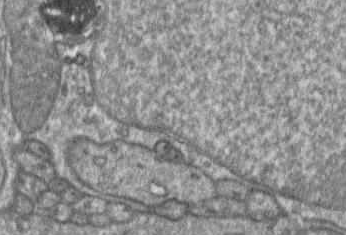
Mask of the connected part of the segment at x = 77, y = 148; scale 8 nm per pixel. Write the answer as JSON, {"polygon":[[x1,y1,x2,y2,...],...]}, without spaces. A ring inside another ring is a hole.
{"polygon":[[85,138,76,139,69,147,68,162,77,177,91,188,130,198,151,208,173,199,194,205,217,196,215,182,201,169,170,161,158,156,155,150,121,140,97,144]]}

